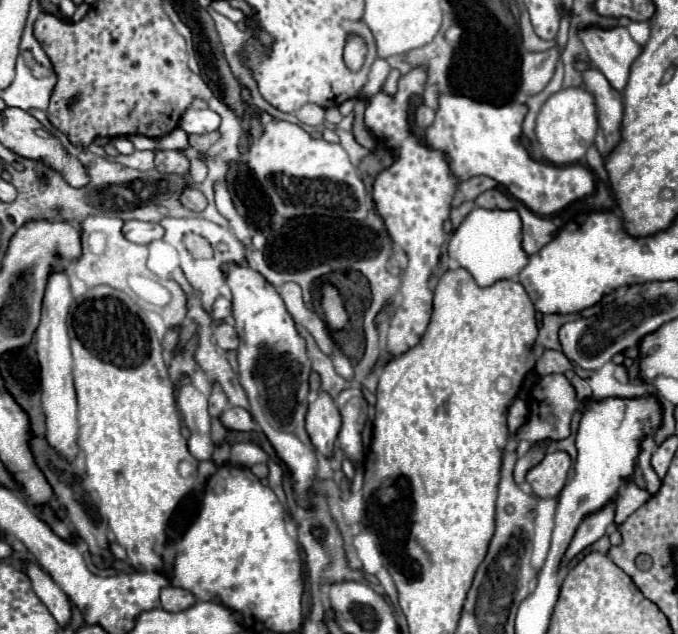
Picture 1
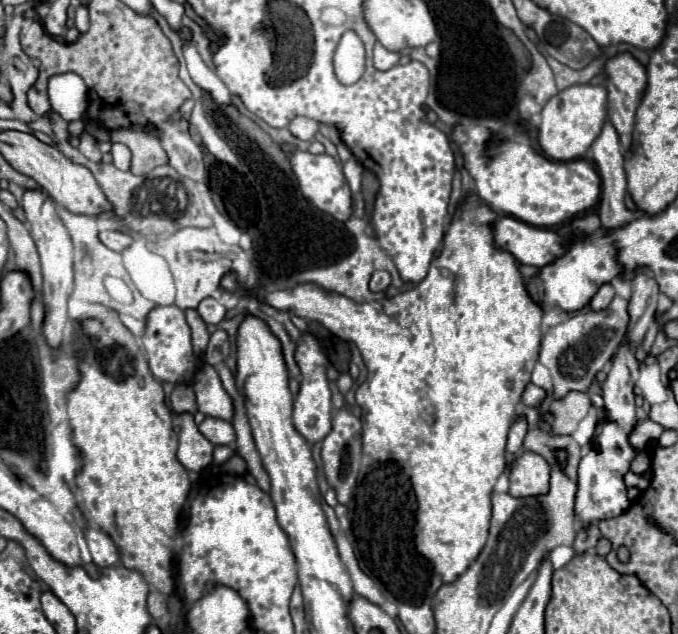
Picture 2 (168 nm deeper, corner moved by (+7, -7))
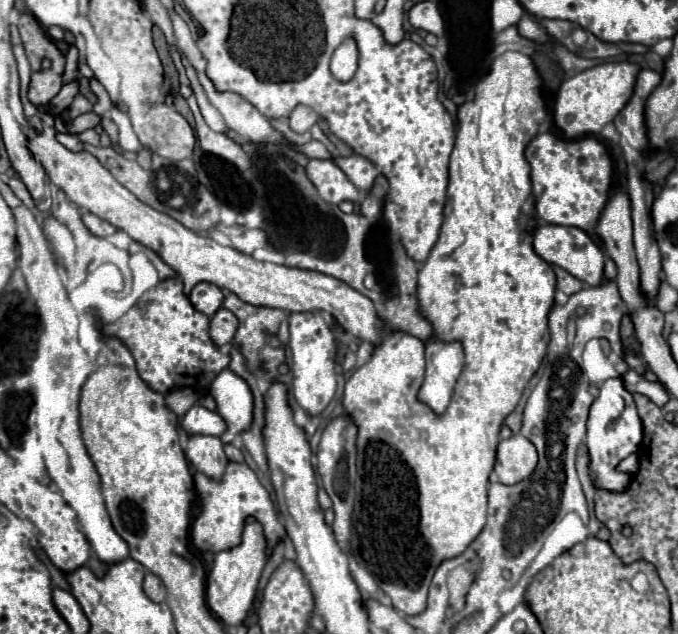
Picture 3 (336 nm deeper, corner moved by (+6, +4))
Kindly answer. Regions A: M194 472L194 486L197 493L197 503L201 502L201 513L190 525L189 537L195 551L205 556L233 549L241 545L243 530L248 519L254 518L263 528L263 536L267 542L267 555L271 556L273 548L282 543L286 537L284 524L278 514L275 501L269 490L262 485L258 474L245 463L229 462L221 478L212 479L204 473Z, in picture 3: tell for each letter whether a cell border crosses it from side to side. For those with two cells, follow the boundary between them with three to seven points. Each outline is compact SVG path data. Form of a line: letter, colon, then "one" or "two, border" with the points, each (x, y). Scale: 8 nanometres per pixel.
A: one

